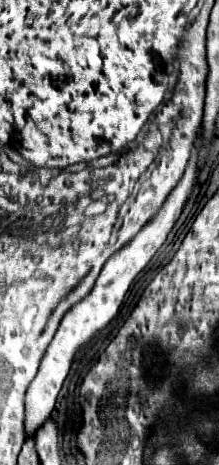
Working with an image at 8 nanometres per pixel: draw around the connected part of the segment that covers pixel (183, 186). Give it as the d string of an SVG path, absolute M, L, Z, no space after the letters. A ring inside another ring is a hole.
M196 140L196 148L192 152L190 158L190 166L186 168L182 180L178 182L178 186L172 190L170 198L166 200L166 206L158 212L158 218L154 218L154 222L150 226L146 226L146 230L142 230L142 234L138 234L138 238L134 238L134 242L130 242L130 246L126 246L126 250L120 250L118 254L114 254L114 258L110 258L106 262L106 266L102 268L94 290L80 302L76 304L60 322L58 332L54 336L54 340L50 342L48 350L46 350L46 358L42 358L42 366L36 374L36 378L32 380L28 392L26 392L26 434L34 434L42 422L46 422L46 418L50 418L50 412L54 410L54 402L56 396L70 372L70 366L74 362L74 356L78 350L82 350L102 328L106 328L106 324L118 314L118 308L132 284L132 280L138 276L138 272L150 262L150 258L156 254L156 250L164 244L168 232L172 230L172 226L176 224L186 198L190 196L190 190L196 182L196 174L194 174L194 154L198 154L198 140Z

